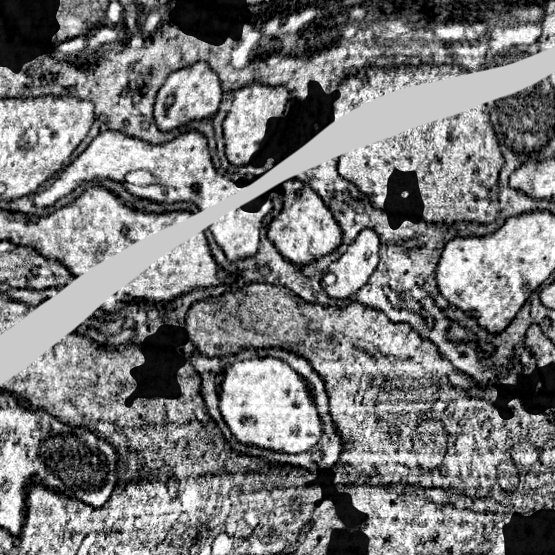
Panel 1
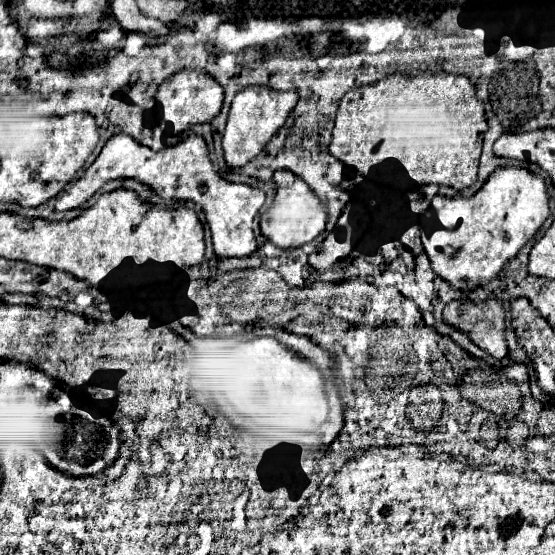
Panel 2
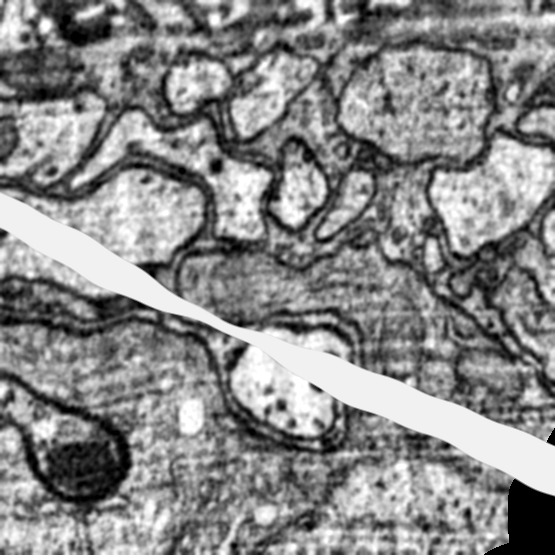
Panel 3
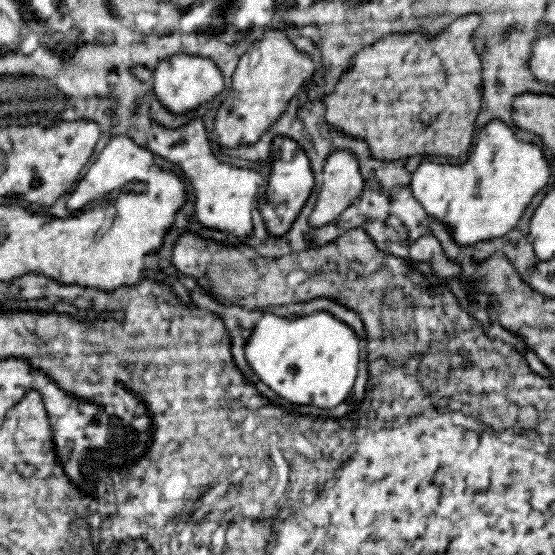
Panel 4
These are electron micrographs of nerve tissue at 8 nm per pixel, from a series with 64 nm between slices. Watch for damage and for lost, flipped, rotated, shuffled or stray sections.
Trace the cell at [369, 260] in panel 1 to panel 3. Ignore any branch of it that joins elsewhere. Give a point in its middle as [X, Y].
[357, 189]

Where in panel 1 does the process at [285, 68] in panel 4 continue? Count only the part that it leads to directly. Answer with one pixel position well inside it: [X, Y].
[256, 112]

